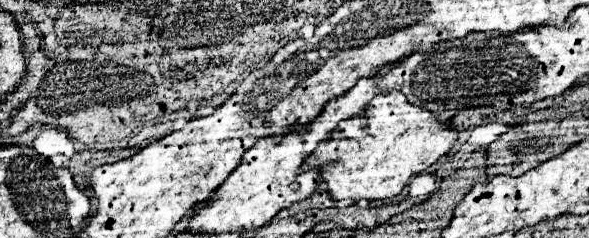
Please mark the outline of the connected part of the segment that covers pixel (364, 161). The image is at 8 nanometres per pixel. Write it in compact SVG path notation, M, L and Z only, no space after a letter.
M393 91L387 95L375 97L365 107L363 117L351 117L347 121L341 121L335 133L331 133L327 141L319 143L313 155L309 155L303 167L319 167L319 173L323 181L327 183L327 193L335 201L343 201L343 199L351 199L353 203L357 203L359 199L383 201L383 199L399 195L411 177L425 173L425 169L433 165L439 157L443 157L453 147L455 141L457 141L457 131L449 129L447 123L443 125L437 123L431 111L411 105L403 93Z

